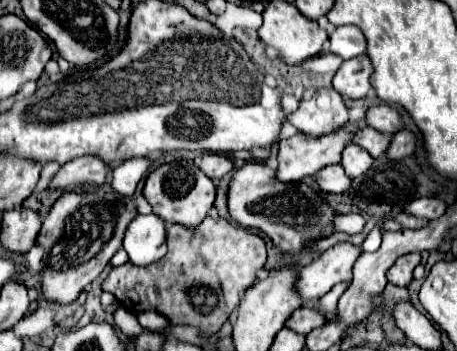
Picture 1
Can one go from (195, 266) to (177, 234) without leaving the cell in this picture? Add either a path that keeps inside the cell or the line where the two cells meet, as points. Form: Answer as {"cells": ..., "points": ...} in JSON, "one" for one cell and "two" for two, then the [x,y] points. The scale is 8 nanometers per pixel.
{"cells":"one","points":[[185,250]]}

